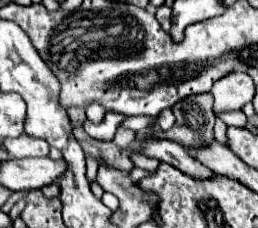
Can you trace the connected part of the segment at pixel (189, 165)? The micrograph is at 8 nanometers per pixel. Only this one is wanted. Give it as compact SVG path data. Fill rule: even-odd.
M143 139L143 153L147 157L155 157L161 159L173 167L177 167L179 171L183 171L185 175L191 177L217 177L215 171L211 171L209 167L205 167L201 161L197 161L183 145L175 143L175 141L157 141L157 139Z

